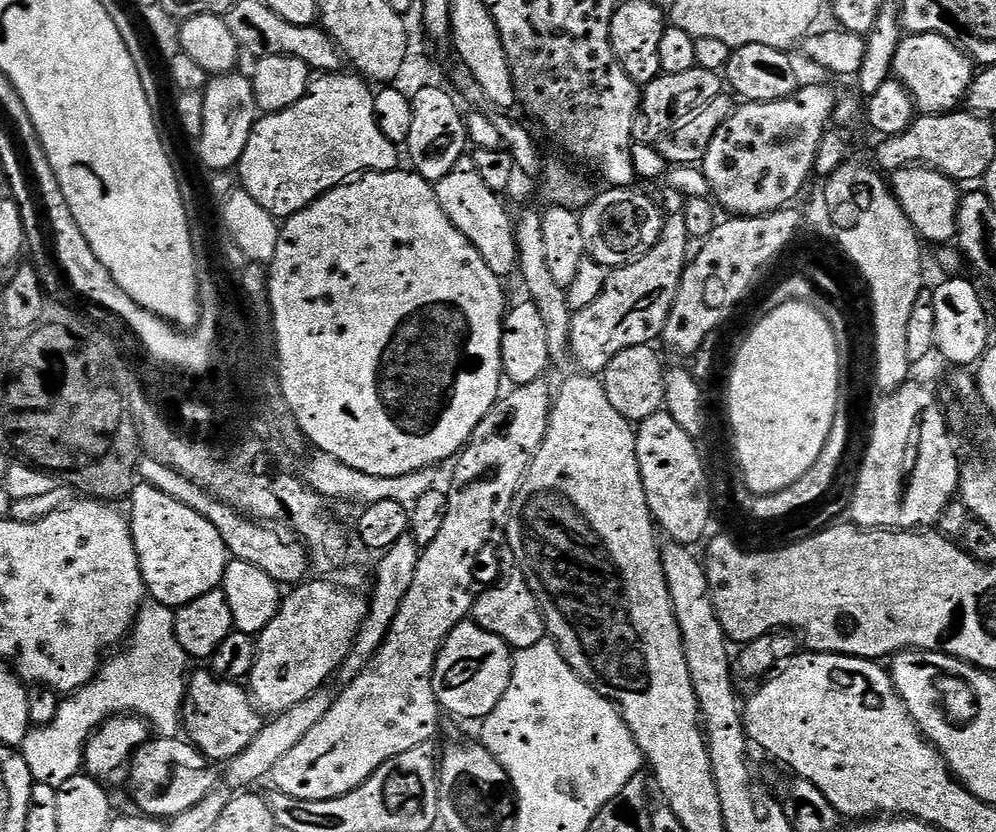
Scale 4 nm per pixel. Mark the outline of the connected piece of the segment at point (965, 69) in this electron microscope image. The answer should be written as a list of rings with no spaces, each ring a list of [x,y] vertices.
[[[937,32],[905,35],[892,63],[892,76],[906,86],[916,104],[917,113],[925,116],[957,111],[968,95],[973,75],[972,57],[953,40],[949,40],[947,36],[940,36]]]

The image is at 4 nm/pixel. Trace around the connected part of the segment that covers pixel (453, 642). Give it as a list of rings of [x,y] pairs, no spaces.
[[[471,618],[454,626],[454,630],[444,639],[432,675],[436,700],[441,709],[447,715],[449,712],[464,720],[483,721],[492,713],[494,706],[502,702],[502,696],[510,686],[513,655],[513,649],[505,640],[490,634]]]

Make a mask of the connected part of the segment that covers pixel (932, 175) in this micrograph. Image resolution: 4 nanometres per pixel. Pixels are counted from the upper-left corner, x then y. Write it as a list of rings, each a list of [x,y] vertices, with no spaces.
[[[911,166],[893,171],[890,187],[921,241],[928,243],[929,240],[935,246],[944,246],[956,240],[956,219],[962,199],[962,192],[959,192],[956,181],[933,168]]]

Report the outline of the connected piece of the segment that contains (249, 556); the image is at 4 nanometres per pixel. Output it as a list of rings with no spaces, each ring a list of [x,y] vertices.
[[[146,456],[139,461],[138,474],[145,483],[152,484],[156,489],[162,490],[169,496],[175,496],[184,505],[190,506],[191,509],[206,517],[222,534],[223,542],[233,559],[258,566],[282,586],[296,586],[307,579],[309,575],[307,572],[310,572],[310,554],[303,543],[286,542],[278,533],[268,529],[271,527],[247,518],[243,513],[237,511],[231,503],[218,499],[213,493],[206,491],[205,487],[152,458]]]

